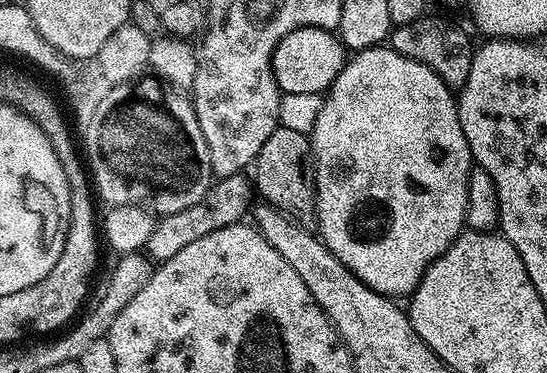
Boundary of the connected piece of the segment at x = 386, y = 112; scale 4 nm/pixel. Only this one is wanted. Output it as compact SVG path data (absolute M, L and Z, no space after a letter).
M388 44L376 45L370 49L358 49L346 60L343 71L339 71L333 85L324 94L321 110L311 132L311 148L314 172L313 194L317 208L316 236L321 238L321 242L329 249L331 255L364 283L366 288L373 289L386 299L408 298L417 290L417 284L421 282L422 275L428 271L430 263L435 258L443 256L466 228L467 183L474 159L461 130L457 102L449 86L423 63L399 55Z

